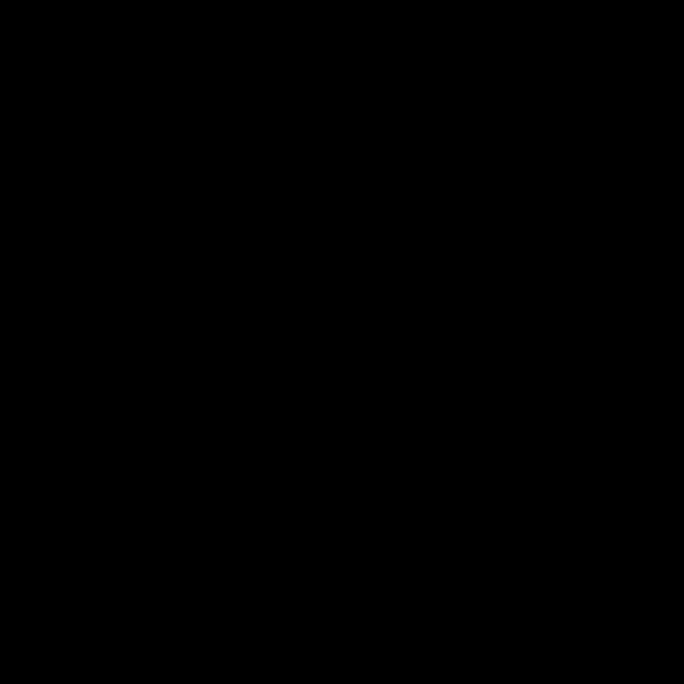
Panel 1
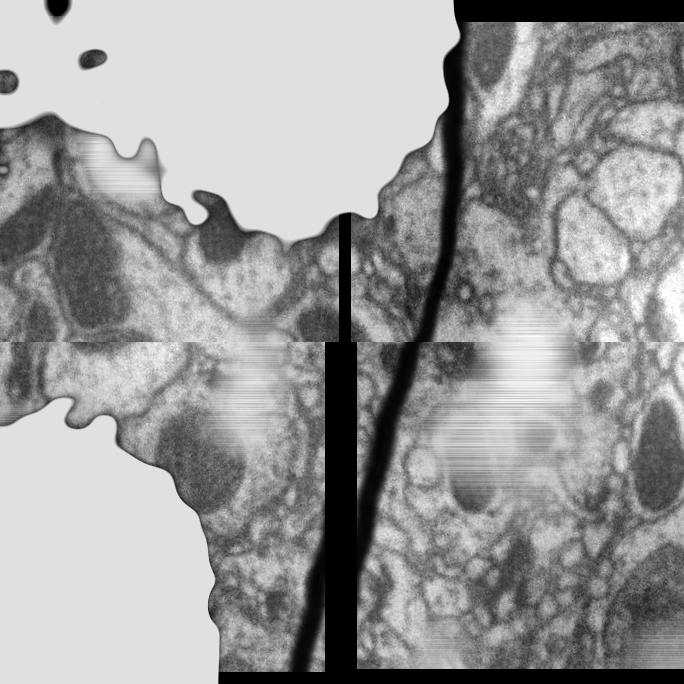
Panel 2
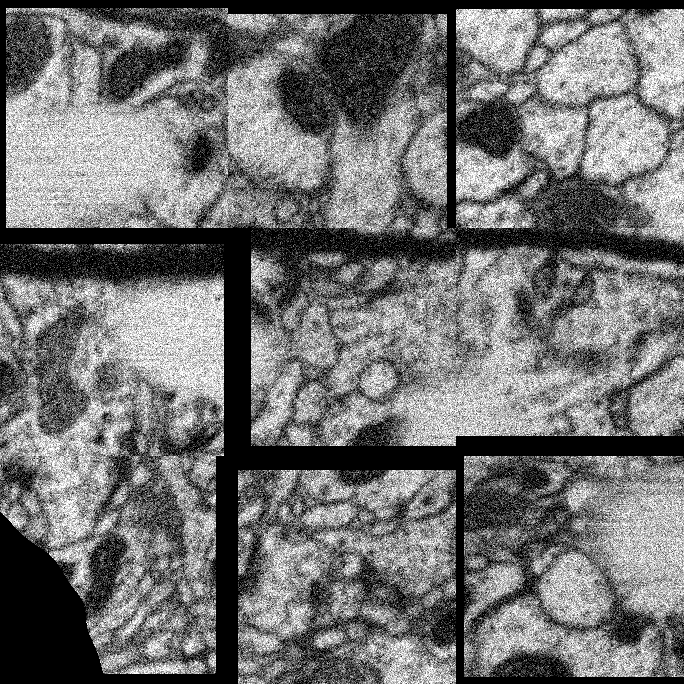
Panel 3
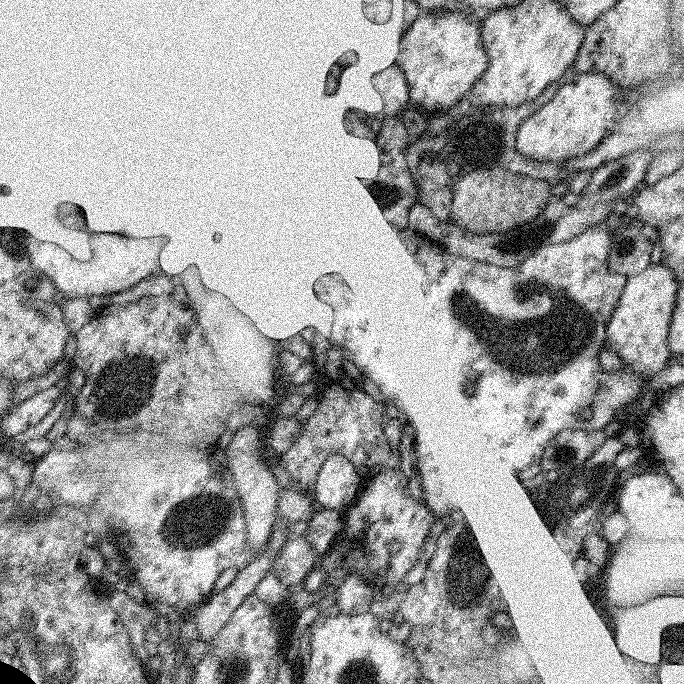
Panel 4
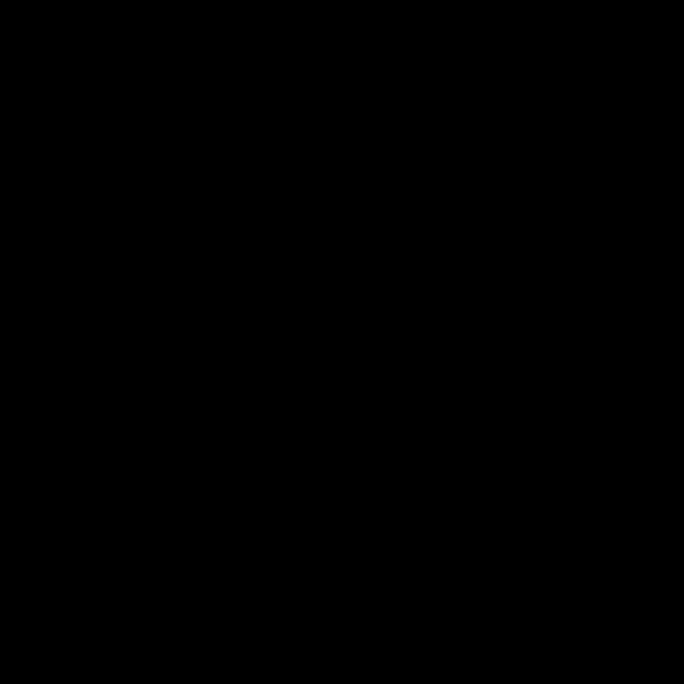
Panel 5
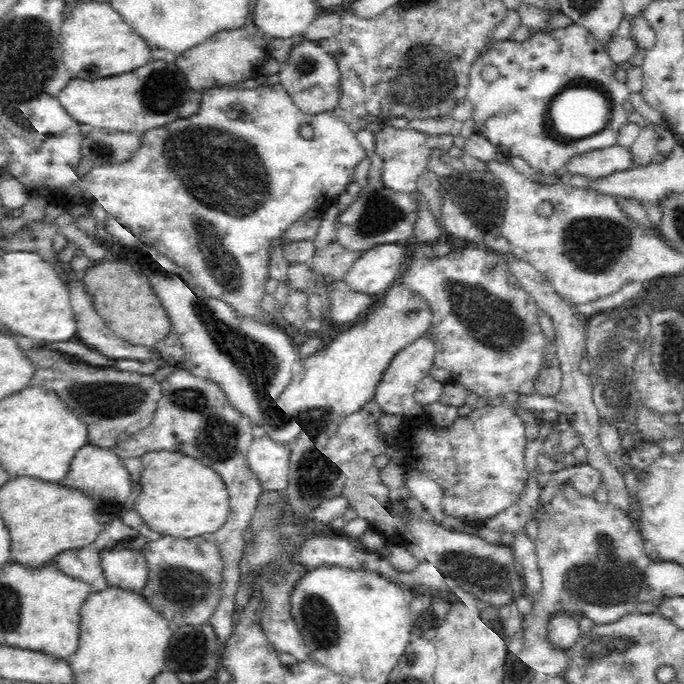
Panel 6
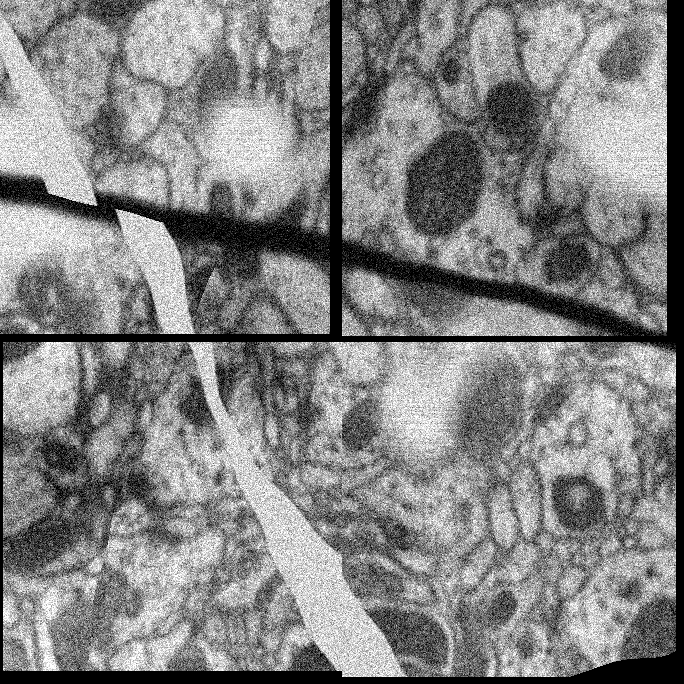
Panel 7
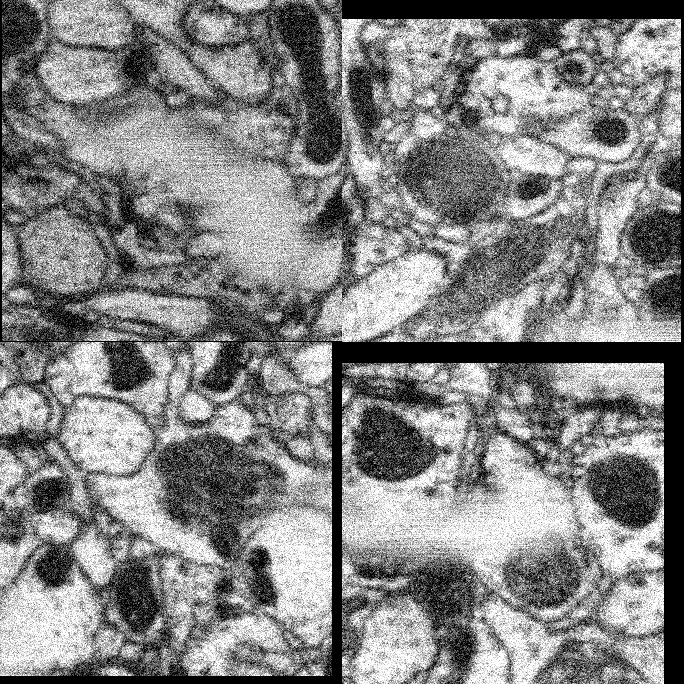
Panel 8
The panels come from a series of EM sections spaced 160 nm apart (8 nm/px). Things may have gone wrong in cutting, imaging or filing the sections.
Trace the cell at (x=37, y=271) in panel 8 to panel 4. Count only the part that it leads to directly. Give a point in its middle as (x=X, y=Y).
(x=492, y=198)

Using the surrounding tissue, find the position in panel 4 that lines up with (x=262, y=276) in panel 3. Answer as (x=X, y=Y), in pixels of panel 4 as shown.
(x=182, y=480)

